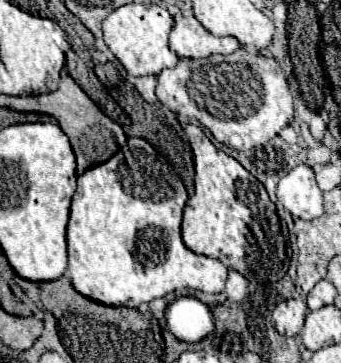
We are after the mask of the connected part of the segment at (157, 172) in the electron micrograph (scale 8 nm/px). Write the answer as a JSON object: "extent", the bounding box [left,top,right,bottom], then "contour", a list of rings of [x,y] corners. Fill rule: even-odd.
{"extent":[67,151,227,307],"contour":[[[121,151],[77,177],[67,225],[71,285],[81,295],[113,307],[139,307],[139,303],[149,303],[187,287],[221,293],[227,267],[217,259],[195,255],[183,245],[181,211],[187,191],[179,175],[159,155],[153,169],[145,171],[143,177],[147,185],[135,187]]]}

